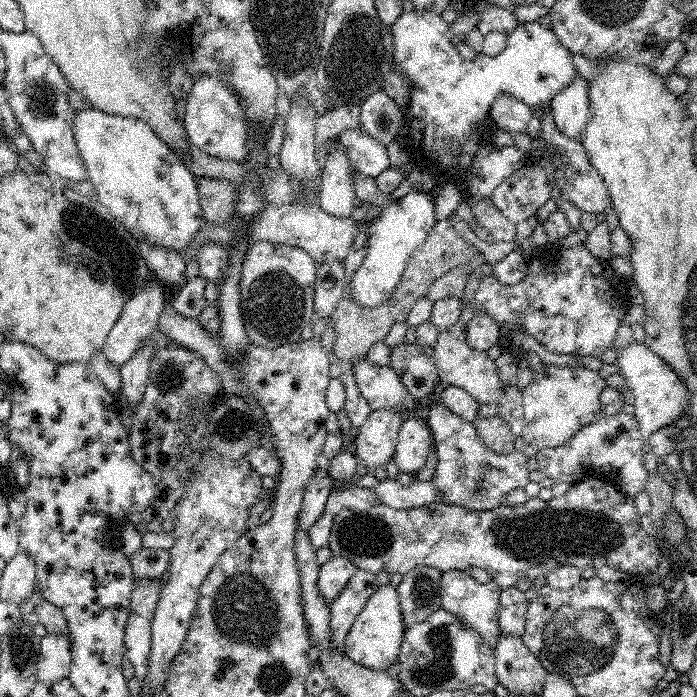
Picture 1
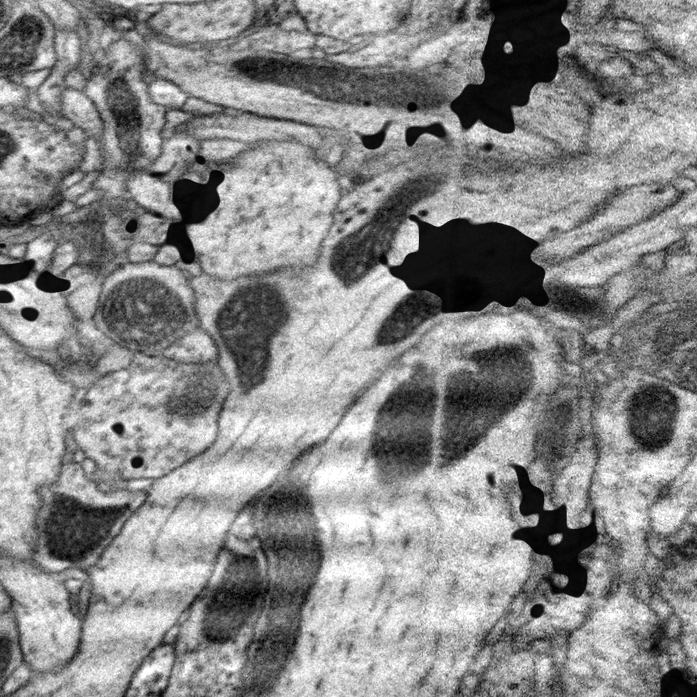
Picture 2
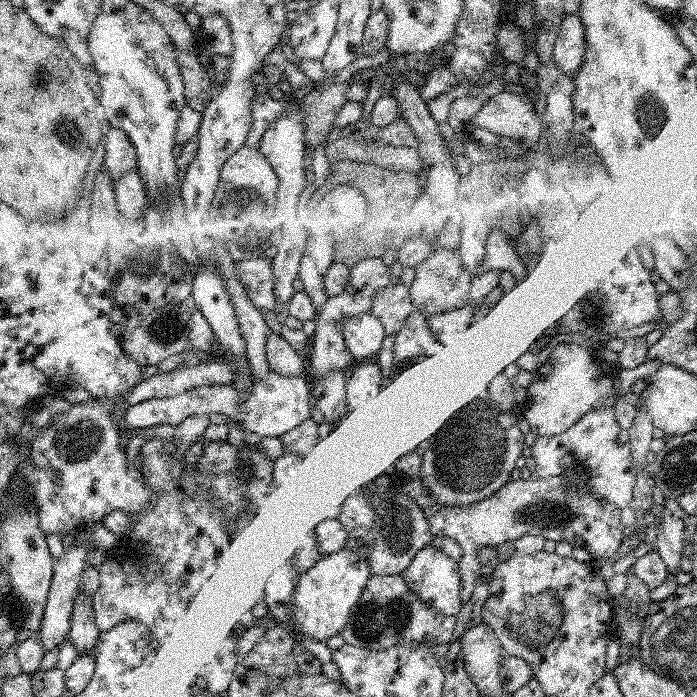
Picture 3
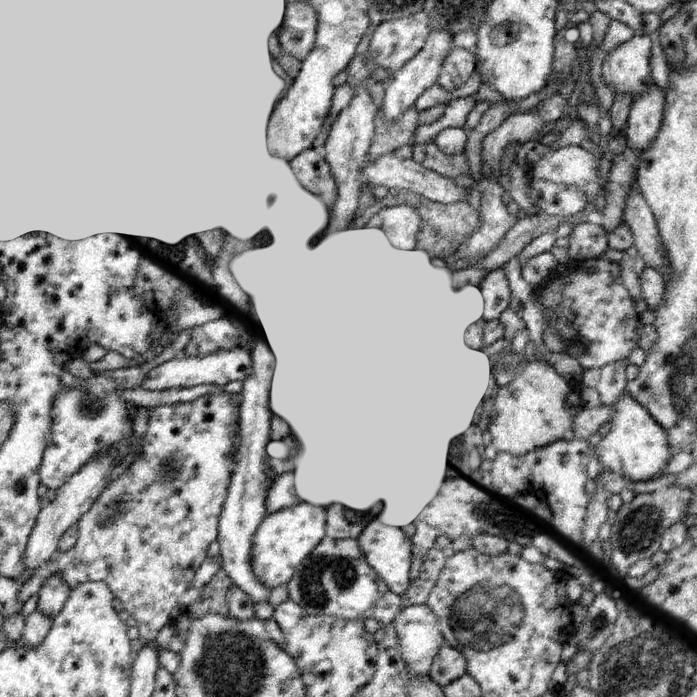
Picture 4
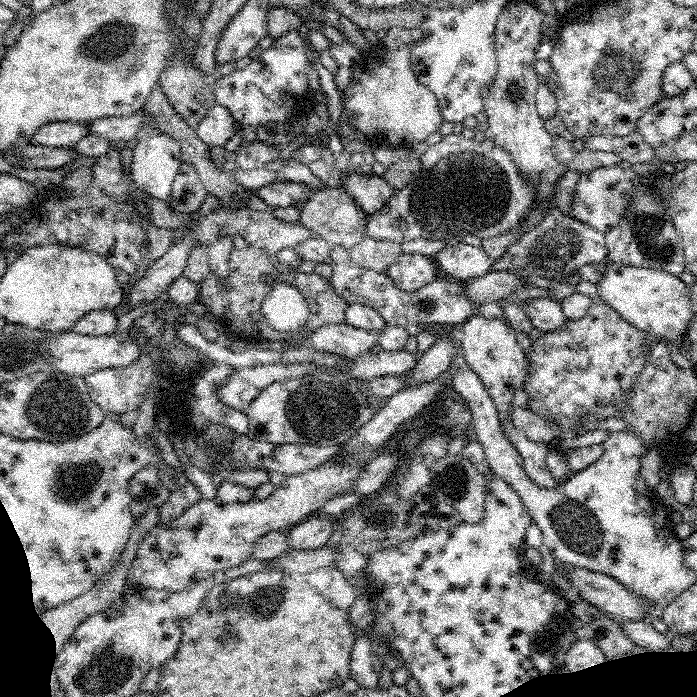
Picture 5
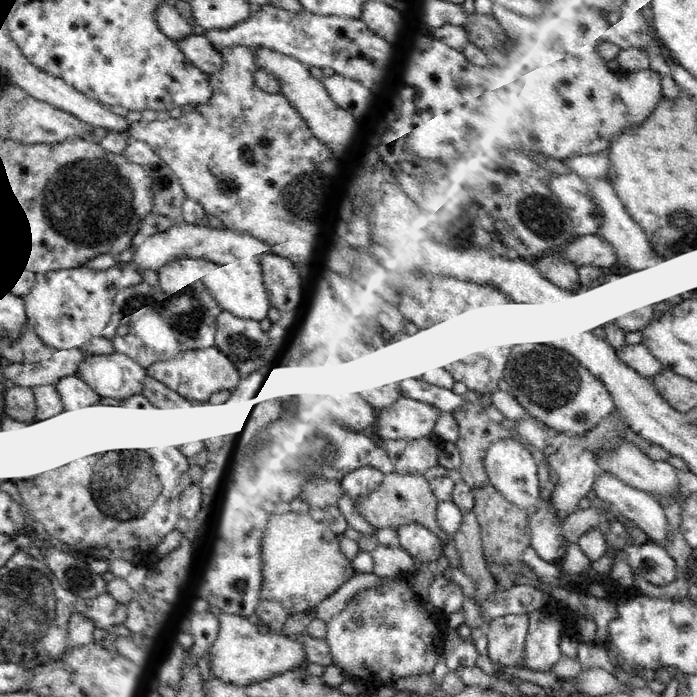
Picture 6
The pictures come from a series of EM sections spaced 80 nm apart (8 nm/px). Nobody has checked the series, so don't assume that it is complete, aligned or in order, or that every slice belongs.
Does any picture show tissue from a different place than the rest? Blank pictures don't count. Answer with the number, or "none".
2

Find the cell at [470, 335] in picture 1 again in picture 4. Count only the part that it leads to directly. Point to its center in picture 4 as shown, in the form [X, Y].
[493, 298]

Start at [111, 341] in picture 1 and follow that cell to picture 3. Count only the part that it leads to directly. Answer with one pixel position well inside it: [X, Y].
[121, 154]

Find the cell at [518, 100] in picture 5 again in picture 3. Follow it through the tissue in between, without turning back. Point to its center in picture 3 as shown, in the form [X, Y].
[562, 507]

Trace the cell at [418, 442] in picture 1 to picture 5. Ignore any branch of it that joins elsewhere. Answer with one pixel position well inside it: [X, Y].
[465, 262]

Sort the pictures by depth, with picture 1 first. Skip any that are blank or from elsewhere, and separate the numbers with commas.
1, 6, 4, 3, 5

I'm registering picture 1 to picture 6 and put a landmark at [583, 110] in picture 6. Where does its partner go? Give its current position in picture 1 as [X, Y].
[58, 391]

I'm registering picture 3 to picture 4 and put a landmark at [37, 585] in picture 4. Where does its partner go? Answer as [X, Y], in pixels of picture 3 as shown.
[71, 639]

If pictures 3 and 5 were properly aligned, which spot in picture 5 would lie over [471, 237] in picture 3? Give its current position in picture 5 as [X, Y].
[286, 197]

